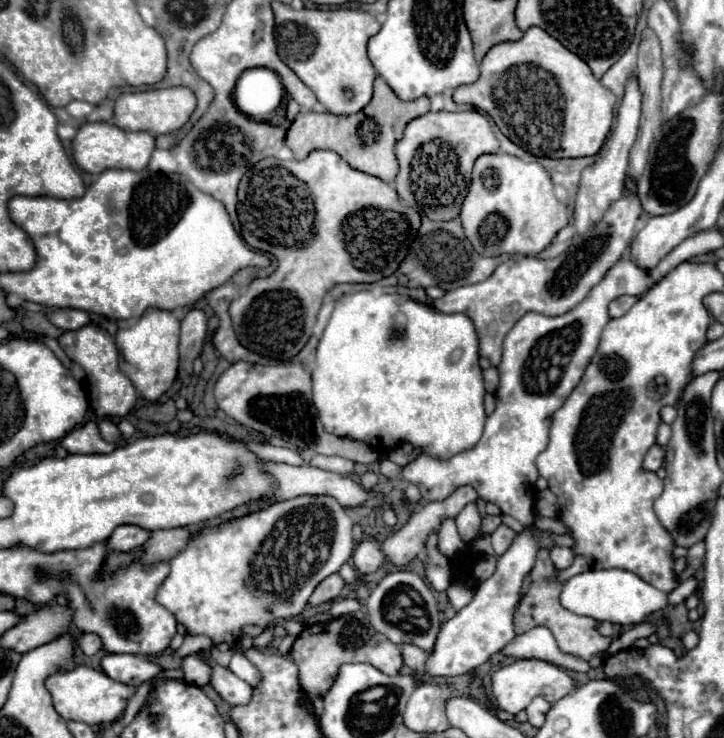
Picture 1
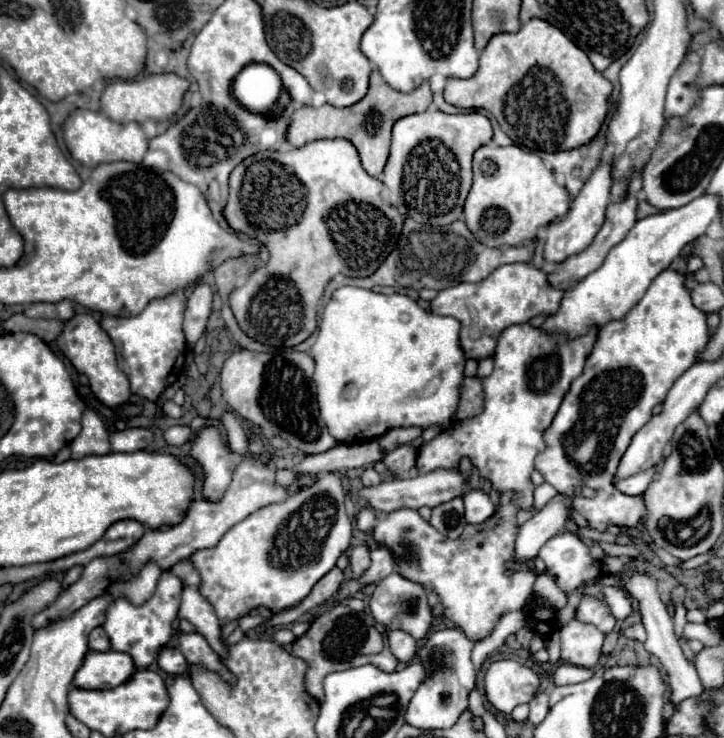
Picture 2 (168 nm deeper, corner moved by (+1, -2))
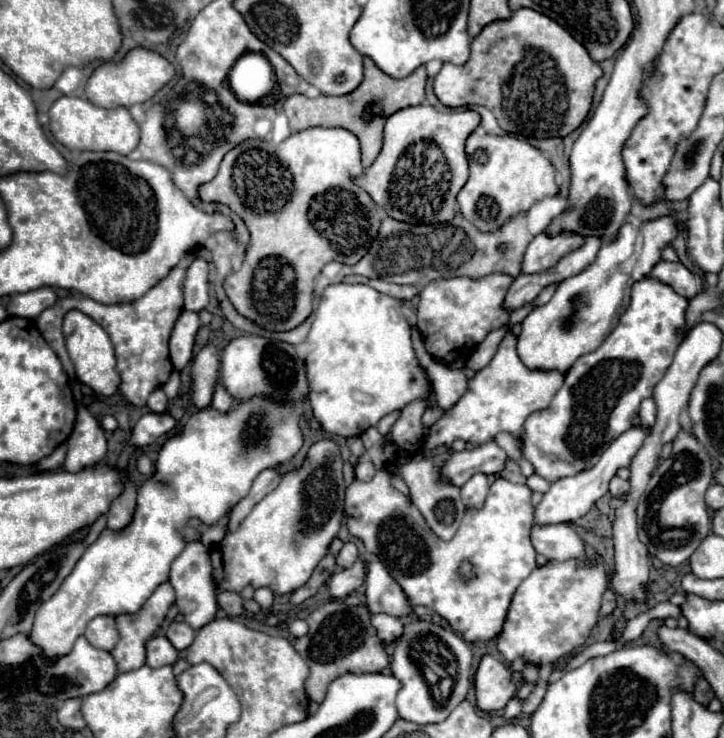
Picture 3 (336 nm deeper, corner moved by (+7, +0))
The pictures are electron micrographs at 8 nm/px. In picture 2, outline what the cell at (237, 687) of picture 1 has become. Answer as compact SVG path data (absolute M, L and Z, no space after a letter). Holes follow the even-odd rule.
M181 633L179 635L179 649L181 649L181 653L185 655L185 659L191 665L203 663L207 669L219 671L223 679L235 681L235 677L223 667L223 663L219 661L217 653L209 647L209 643L205 641L205 637L201 633Z

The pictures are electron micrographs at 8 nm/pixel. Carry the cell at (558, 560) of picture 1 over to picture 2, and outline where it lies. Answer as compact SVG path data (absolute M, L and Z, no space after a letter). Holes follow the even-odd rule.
M573 531L551 537L539 551L539 557L545 561L547 573L565 593L573 593L583 581L601 575L601 563L591 555L589 545Z

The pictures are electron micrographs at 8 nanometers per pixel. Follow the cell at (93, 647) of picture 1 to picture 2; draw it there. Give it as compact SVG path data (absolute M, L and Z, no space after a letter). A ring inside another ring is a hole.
M95 627L89 633L89 649L95 649L95 651L109 651L111 649L109 637L107 637L107 633L103 633L103 627Z

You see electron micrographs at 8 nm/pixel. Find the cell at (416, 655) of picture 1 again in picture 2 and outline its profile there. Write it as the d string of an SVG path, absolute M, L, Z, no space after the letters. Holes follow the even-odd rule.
M401 629L389 631L389 647L391 647L391 653L403 663L409 663L417 653L415 639L409 633L403 633Z

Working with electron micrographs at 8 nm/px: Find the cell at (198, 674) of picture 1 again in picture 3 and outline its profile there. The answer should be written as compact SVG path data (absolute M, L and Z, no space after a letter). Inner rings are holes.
M157 635L147 643L147 665L149 667L173 665L177 657L179 657L179 651L163 635Z

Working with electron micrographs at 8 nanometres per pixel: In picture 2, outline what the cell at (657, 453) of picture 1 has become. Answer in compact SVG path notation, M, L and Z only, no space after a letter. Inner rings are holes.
M647 469L647 471L635 473L635 475L619 481L617 489L621 493L625 493L625 495L641 495L649 487L649 483L653 481L653 473L655 473L655 469Z

